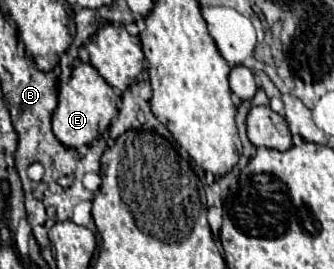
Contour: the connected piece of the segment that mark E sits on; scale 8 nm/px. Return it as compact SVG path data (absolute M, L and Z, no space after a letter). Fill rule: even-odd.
M80 62L72 68L72 76L70 76L68 84L60 86L58 106L52 114L52 130L64 146L80 148L80 146L96 140L108 128L108 124L116 116L116 112L118 110L116 110L114 88L108 86L108 82L104 82L104 78L100 78L98 70L92 64Z

